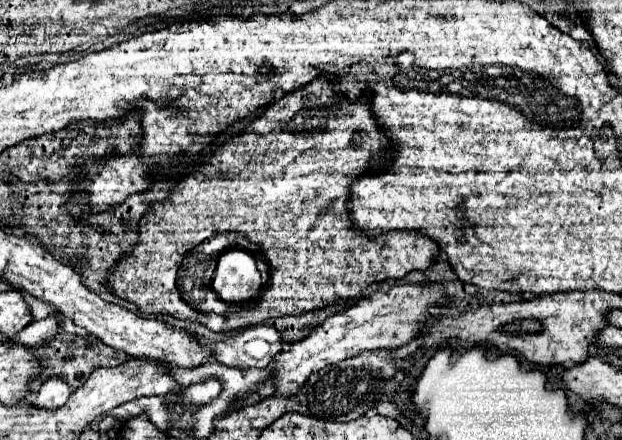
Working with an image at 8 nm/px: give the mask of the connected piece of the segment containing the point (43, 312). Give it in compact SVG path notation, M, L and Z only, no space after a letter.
M23 293L23 295L25 295L25 301L27 301L29 307L31 307L33 319L45 319L45 317L49 317L49 315L57 315L57 311L55 311L49 303L45 303L45 301L41 301L41 299L35 299L35 297L29 295L29 293Z

